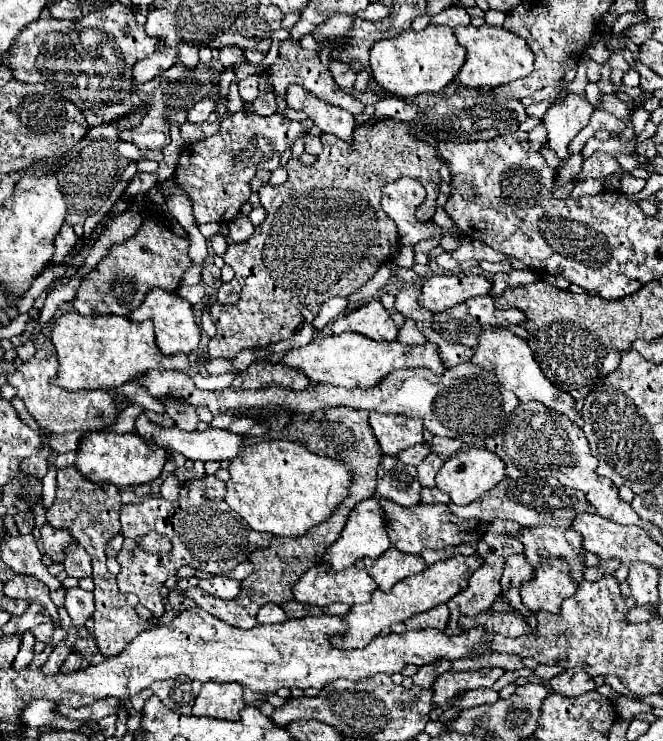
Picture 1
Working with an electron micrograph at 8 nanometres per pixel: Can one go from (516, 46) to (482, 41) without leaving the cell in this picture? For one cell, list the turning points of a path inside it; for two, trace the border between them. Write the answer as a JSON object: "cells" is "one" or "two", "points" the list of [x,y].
{"cells":"one","points":[[499,44]]}

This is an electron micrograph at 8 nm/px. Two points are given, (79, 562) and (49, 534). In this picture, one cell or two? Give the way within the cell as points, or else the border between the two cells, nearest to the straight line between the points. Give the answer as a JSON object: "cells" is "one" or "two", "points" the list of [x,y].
{"cells":"two","points":[[62,563],[64,562],[67,548],[71,547],[76,541]]}

